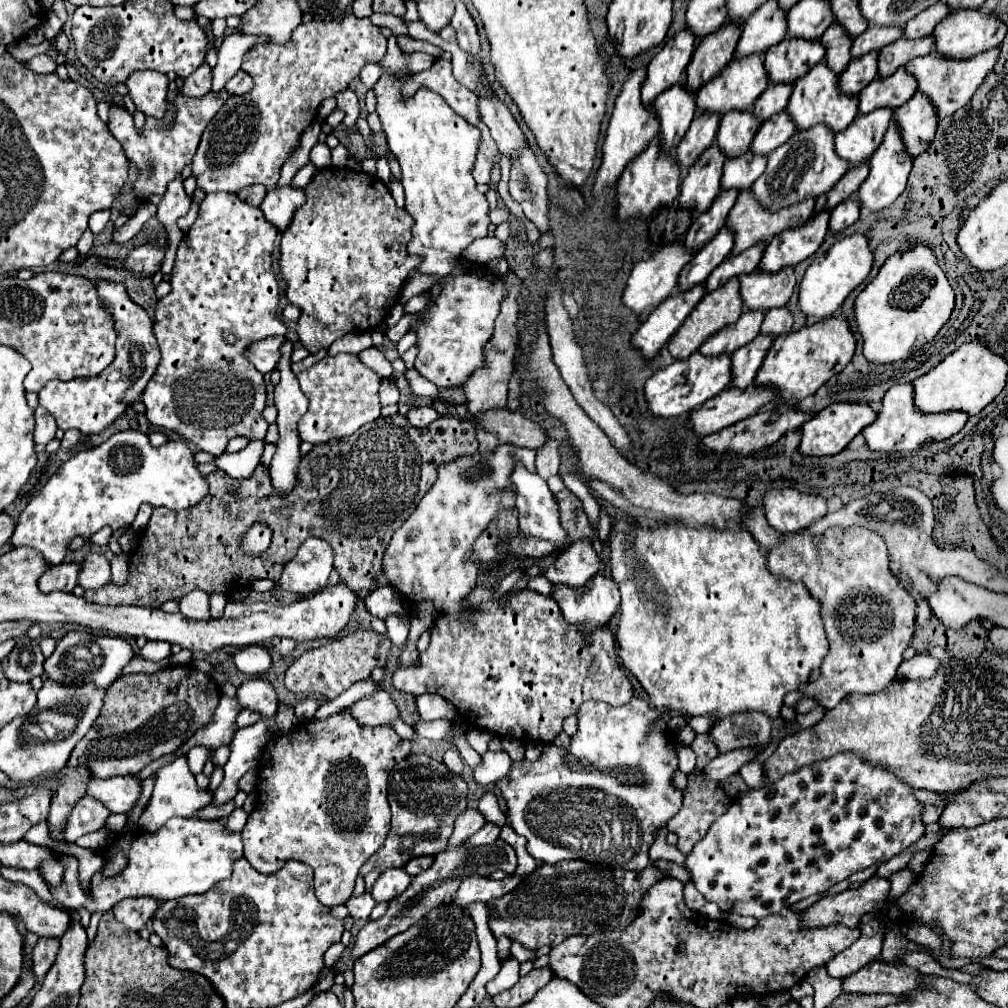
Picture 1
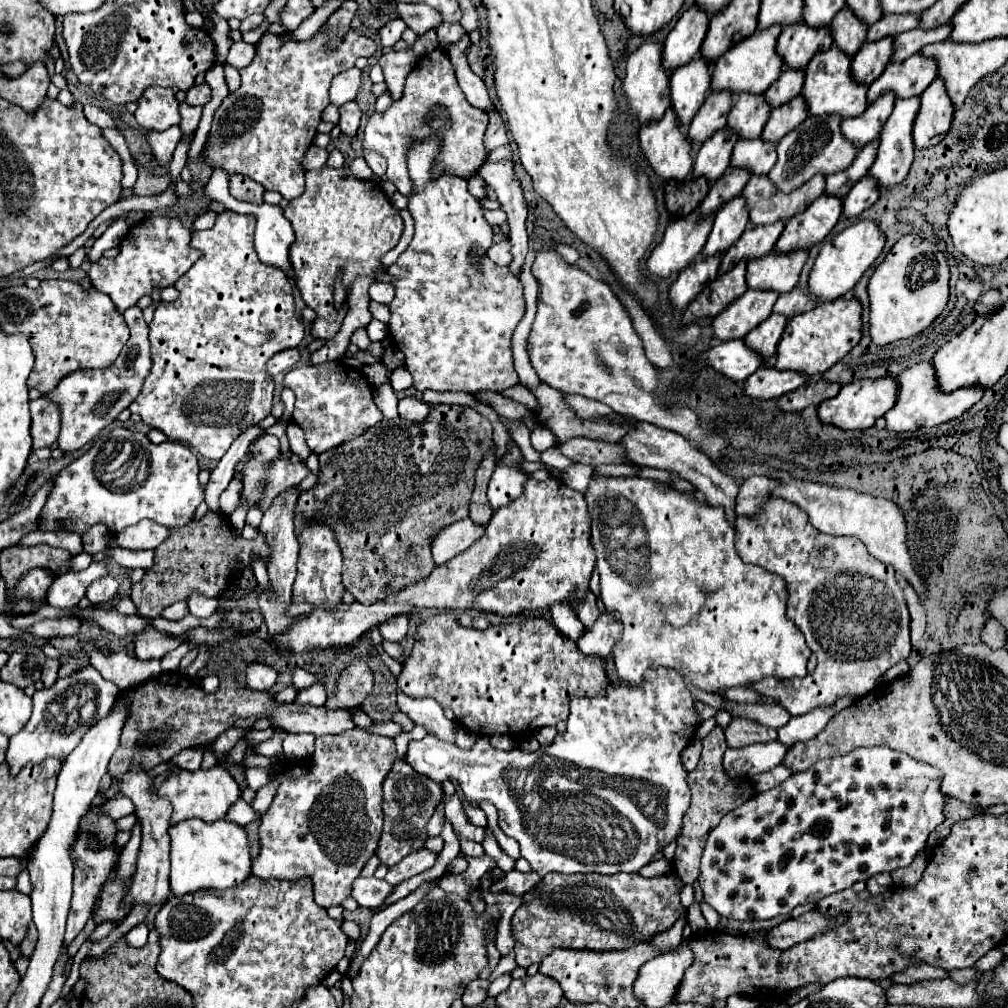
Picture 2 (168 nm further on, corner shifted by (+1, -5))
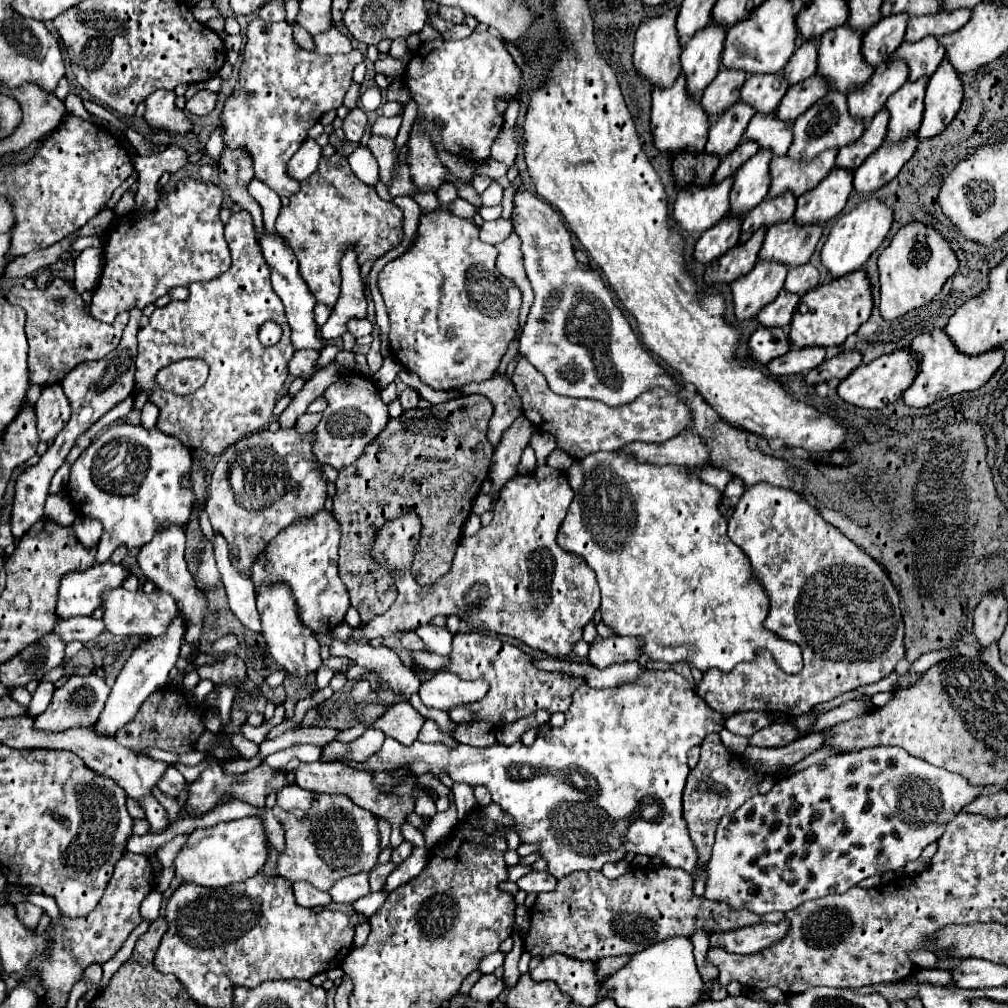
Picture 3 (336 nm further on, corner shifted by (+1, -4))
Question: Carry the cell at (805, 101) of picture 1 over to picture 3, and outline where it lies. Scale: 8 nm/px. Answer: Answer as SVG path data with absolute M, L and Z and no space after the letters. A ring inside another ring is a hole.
M849 25L829 29L819 39L819 73L829 81L831 89L839 89L847 93L853 85L859 87L867 83L867 79L871 79L875 69L861 55L861 41L863 41L863 33L857 29L851 29Z

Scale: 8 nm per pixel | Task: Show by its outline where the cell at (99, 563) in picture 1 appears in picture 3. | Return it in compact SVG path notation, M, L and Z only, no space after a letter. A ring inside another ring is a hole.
M123 587L113 589L111 593L103 595L103 621L109 633L119 635L119 637L157 637L167 629L167 621L179 611L175 599L163 591L153 591L151 595L143 591L125 591Z

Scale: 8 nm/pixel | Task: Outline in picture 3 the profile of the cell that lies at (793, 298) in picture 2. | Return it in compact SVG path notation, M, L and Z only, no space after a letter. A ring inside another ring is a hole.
M805 263L797 267L789 267L787 279L785 279L785 289L791 293L807 293L819 285L819 271L815 265Z

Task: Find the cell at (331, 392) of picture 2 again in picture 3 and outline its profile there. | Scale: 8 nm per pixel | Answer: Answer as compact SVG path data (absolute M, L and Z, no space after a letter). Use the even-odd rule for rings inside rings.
M359 373L341 377L325 391L325 397L329 401L329 407L323 411L321 423L315 427L315 433L319 433L315 439L315 457L321 465L331 465L341 471L353 465L365 453L365 447L385 429L389 413L371 379Z

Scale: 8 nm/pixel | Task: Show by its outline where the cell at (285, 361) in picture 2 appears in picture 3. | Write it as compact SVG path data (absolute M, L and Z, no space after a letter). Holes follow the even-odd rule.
M295 351L293 359L289 361L289 373L301 379L309 379L317 371L319 351Z

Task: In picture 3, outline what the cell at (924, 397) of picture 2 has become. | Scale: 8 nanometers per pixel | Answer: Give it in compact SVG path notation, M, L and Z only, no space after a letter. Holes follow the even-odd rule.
M931 329L931 331L919 333L913 339L911 349L919 355L919 373L915 381L911 383L911 387L903 393L905 403L911 407L927 407L941 397L949 397L955 393L983 387L991 379L991 375L999 369L999 365L1003 363L1003 355L1005 355L1003 347L997 347L997 349L991 349L979 355L961 353L945 329Z

